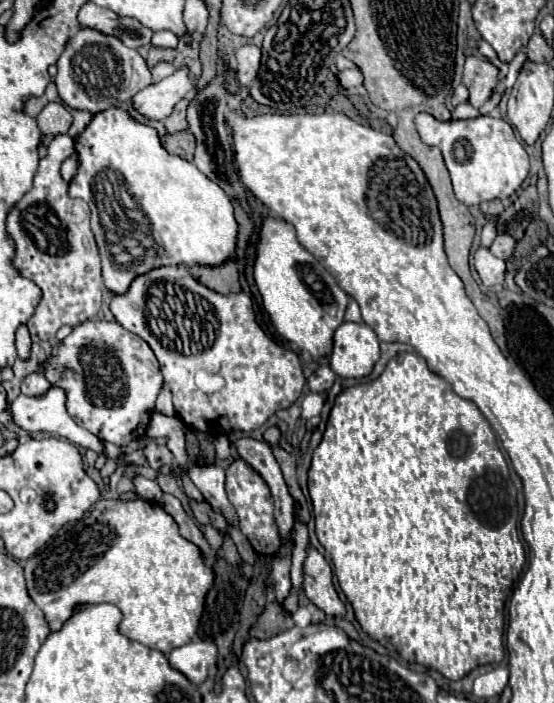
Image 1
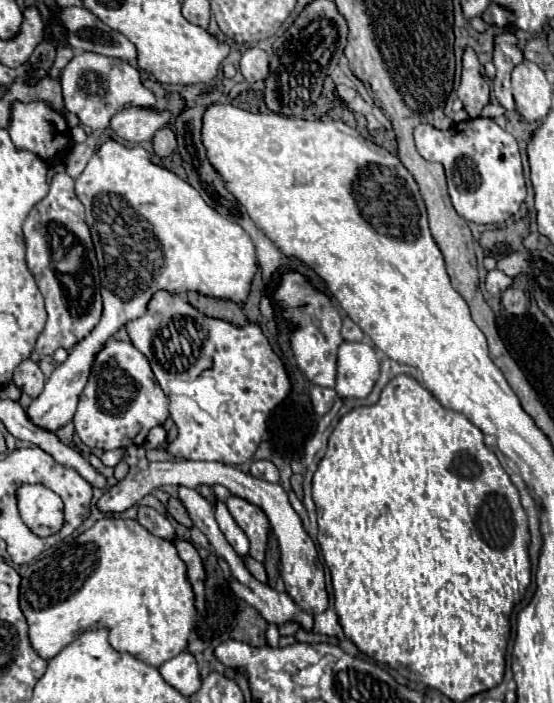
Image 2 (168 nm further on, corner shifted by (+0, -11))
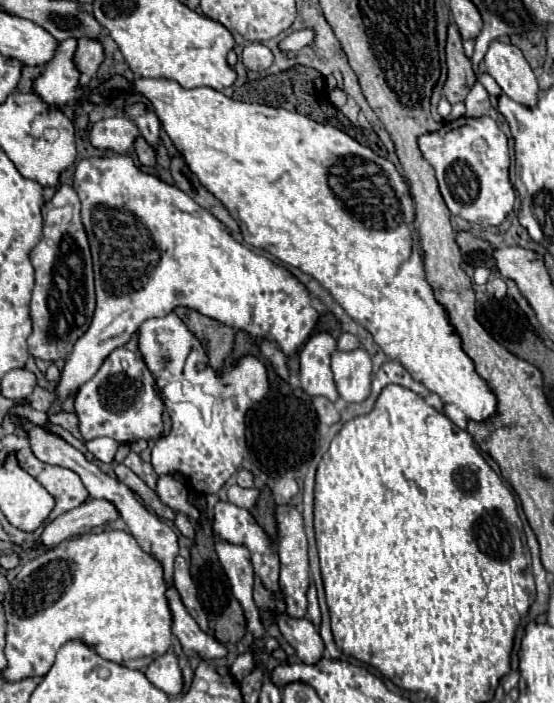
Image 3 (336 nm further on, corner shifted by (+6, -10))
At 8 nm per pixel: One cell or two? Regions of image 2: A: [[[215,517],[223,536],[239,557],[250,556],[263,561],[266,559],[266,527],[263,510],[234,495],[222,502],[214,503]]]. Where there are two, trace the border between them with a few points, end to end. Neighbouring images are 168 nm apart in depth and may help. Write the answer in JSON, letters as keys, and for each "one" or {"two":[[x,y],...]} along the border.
{"A":{"two":[[226,502],[225,506],[235,524],[248,539],[248,555]]}}

